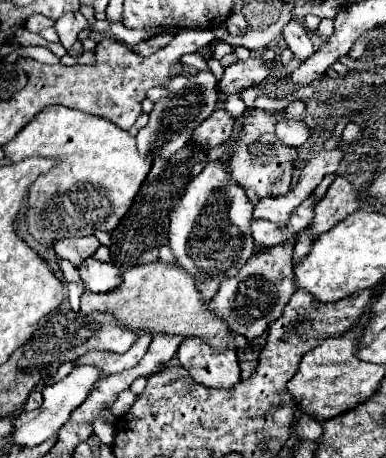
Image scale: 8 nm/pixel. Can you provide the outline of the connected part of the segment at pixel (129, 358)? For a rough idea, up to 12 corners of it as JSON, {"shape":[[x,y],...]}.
{"shape":[[152,335],[140,339],[122,355],[90,351],[76,365],[94,365],[106,375],[140,363]]}

